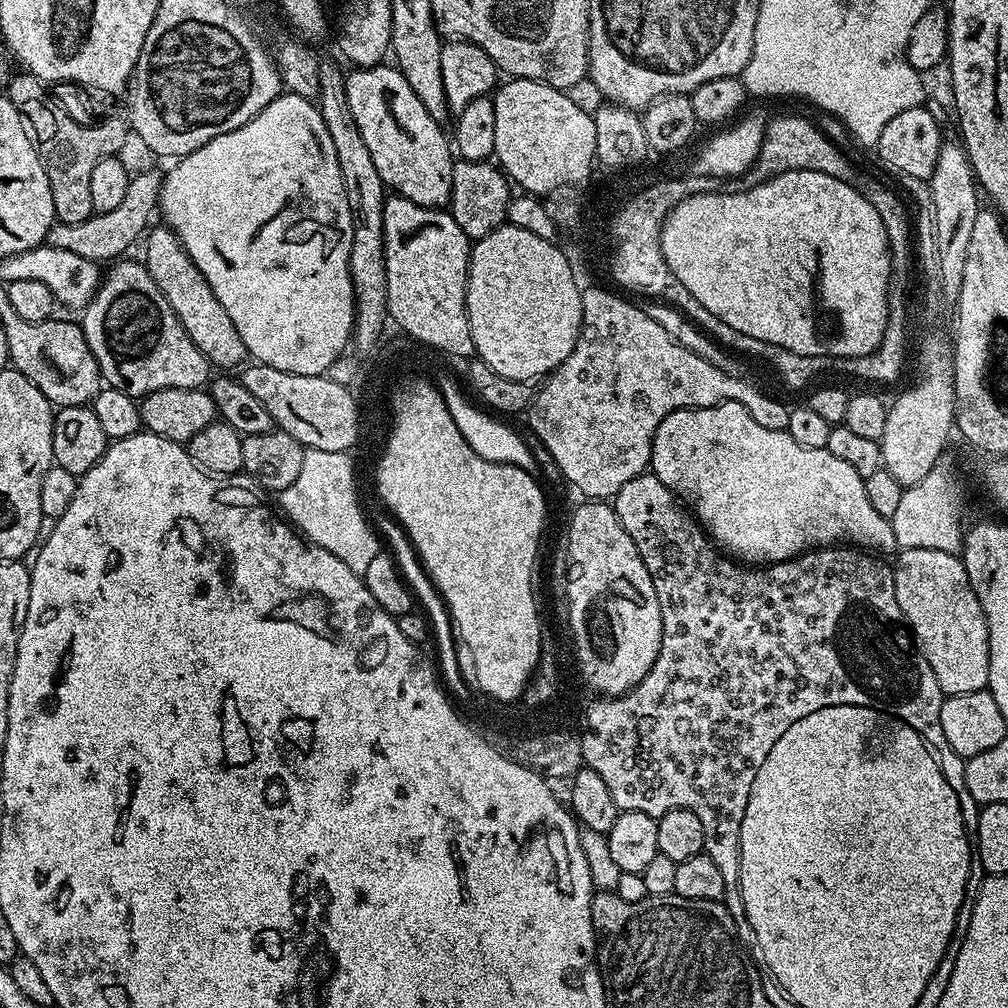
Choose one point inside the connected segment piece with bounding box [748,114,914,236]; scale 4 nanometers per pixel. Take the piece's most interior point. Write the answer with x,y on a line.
791,142

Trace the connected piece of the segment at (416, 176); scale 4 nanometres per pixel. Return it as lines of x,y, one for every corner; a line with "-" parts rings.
386,65
357,67
345,77
351,117
387,189
427,208
445,207
455,164
449,137
447,140
441,123
430,116
400,70

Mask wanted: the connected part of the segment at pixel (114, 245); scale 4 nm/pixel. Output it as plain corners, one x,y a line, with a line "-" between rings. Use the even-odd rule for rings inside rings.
152,168
138,173
137,176
135,173
128,181
126,198
122,198
122,206
114,206
114,210
95,213
90,218
86,218
86,222
74,222
73,224
57,222
48,231
47,243
97,262
105,262
104,260
115,262
121,259
127,253
124,251
136,239
139,241
145,235
149,225
153,223
153,221
151,222
152,215
154,217
157,215
160,203
160,187
163,184
164,176
161,173
156,173

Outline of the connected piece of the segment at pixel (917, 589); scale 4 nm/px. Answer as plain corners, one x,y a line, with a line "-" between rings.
905,548
896,558
894,590
898,606
902,610
916,647
924,655
926,662
930,662
930,670
934,670
934,678
938,678
938,686
944,691
945,697
985,691
990,674
988,627
982,614
982,606
970,586
963,559
951,552
925,548

